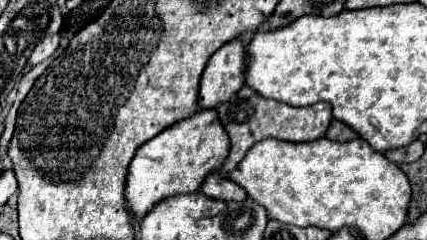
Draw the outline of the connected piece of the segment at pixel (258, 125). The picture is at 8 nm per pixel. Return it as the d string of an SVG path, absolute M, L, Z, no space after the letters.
M254 93L250 99L240 99L238 95L234 95L230 101L218 105L216 111L218 111L218 119L220 119L224 131L228 133L228 139L230 139L230 153L224 159L224 163L220 165L220 171L224 171L224 173L230 173L242 161L246 151L262 139L274 137L274 139L290 141L290 143L314 141L314 139L324 137L326 127L332 121L328 103L314 103L308 107L292 107L286 103L266 99L258 93Z

